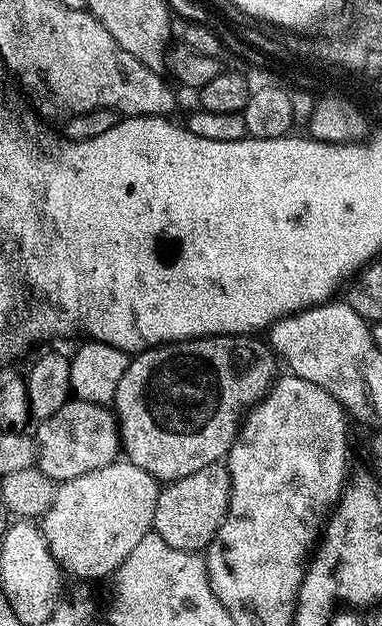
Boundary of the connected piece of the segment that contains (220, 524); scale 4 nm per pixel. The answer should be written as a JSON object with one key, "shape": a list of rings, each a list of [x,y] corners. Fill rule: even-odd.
{"shape":[[[221,464],[210,466],[183,481],[173,482],[170,498],[165,498],[156,523],[157,536],[168,547],[176,547],[180,551],[201,554],[210,544],[219,540],[228,514],[232,509],[232,486],[229,468]],[[231,505],[231,509],[230,509]],[[230,509],[230,510],[229,510]],[[226,512],[227,517],[226,517]]]}

